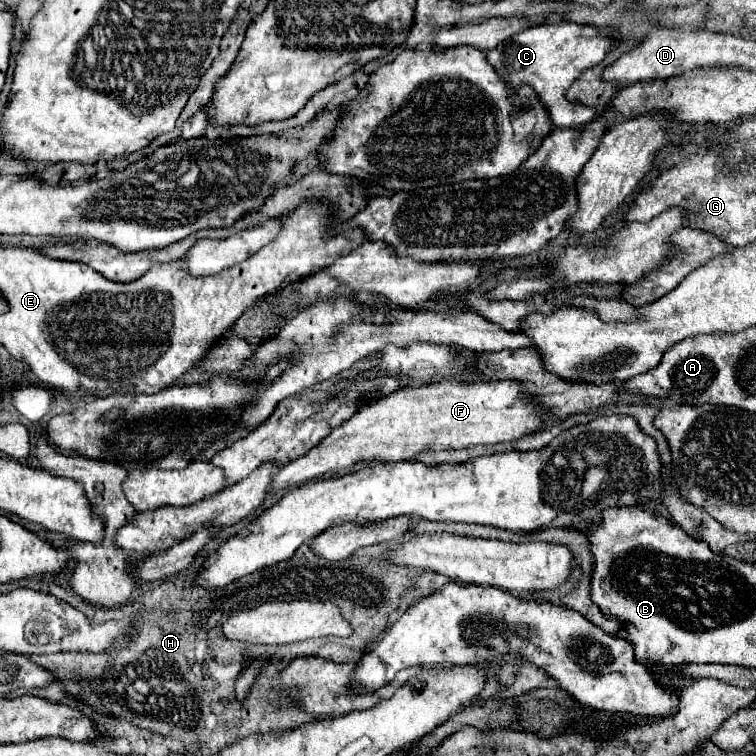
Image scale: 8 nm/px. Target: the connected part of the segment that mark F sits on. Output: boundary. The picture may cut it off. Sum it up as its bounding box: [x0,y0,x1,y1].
[267,380,547,496]

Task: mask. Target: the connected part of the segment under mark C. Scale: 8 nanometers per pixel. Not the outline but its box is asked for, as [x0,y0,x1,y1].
[487,20,615,128]

